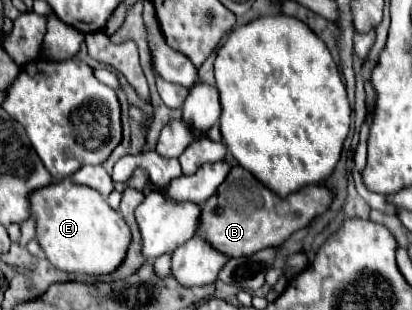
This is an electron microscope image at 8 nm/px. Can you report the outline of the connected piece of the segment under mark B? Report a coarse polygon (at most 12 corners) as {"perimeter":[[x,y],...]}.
{"perimeter":[[241,166],[201,206],[195,236],[229,258],[283,244],[331,192],[279,198]]}

